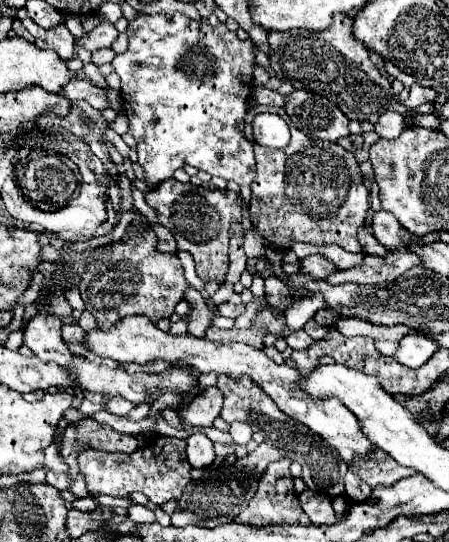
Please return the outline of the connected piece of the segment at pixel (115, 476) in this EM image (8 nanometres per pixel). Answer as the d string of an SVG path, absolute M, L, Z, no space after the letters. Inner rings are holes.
M157 436L151 444L137 448L133 454L83 450L77 462L81 474L85 476L87 492L93 498L99 494L127 498L133 492L141 492L151 502L161 506L163 502L179 500L183 488L191 482L191 464L185 458L185 440L171 436Z

